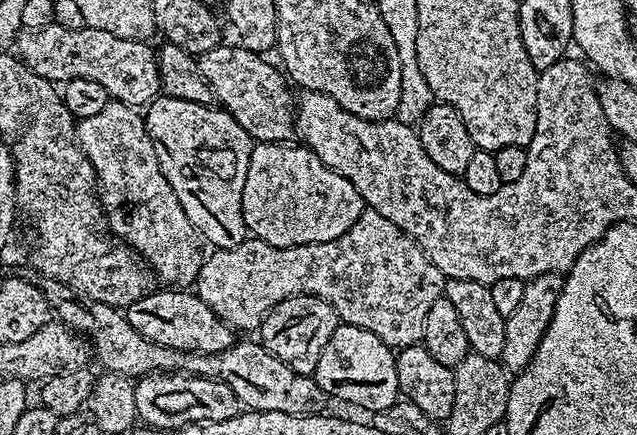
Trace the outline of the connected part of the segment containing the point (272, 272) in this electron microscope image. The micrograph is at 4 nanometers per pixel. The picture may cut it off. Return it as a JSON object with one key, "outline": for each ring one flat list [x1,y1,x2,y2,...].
{"outline":[[365,210,365,213,346,230,345,233,334,235,331,240,324,240,318,244,296,244,290,248,276,248,267,242,256,238,247,238,239,246,234,248,218,248,212,254,214,256,206,255,204,257,201,269,195,281,195,294,198,298,205,303,205,305,217,315,218,319,224,324,228,324,234,330,240,328,253,328,256,329,261,323,261,317,277,304,280,300,286,300,292,296,317,296,323,302,327,302,337,313,338,317,344,323,354,324,363,330,371,330,371,334,375,334,384,344,390,346,404,346,411,344,422,339,425,330,425,319,427,318,427,310,431,310,431,306,435,306,435,302,442,299,445,282,447,277,439,270,439,266,430,258,428,251,423,247,420,248,407,233,401,228,402,225,396,219,390,218,386,213,376,210]]}

